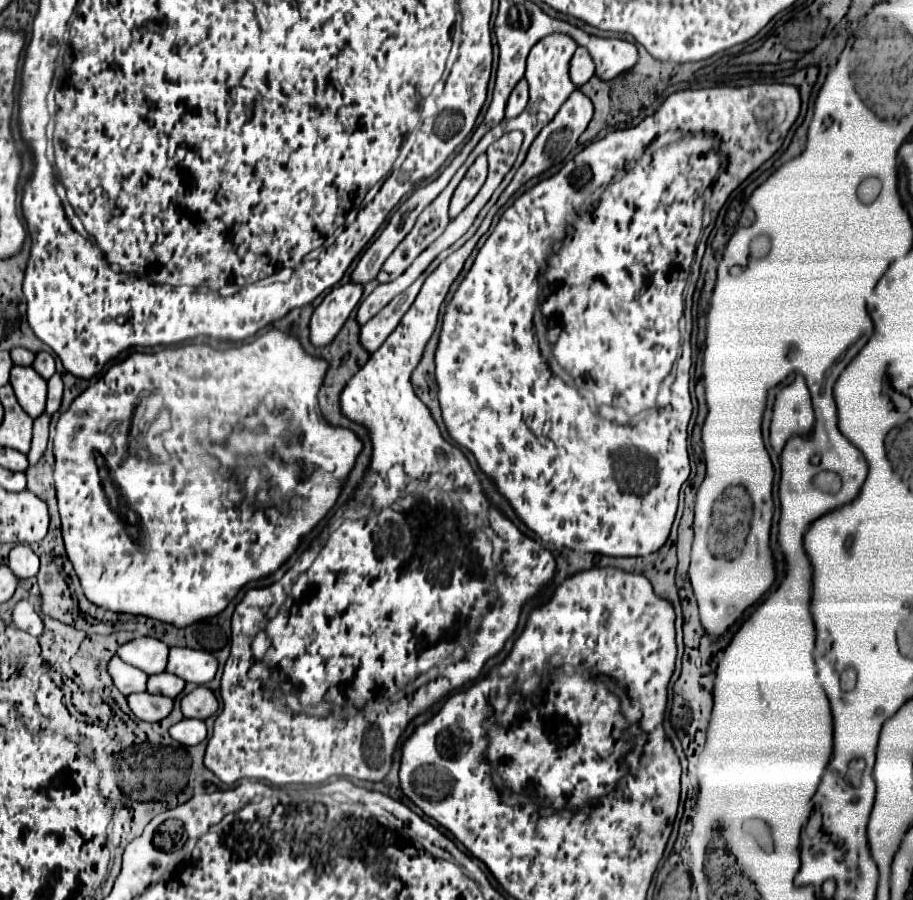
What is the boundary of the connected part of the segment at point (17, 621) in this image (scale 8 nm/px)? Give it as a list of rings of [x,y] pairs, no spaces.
[[[21,599],[13,609],[13,627],[19,631],[27,631],[31,635],[41,635],[43,623],[33,605],[27,599]]]

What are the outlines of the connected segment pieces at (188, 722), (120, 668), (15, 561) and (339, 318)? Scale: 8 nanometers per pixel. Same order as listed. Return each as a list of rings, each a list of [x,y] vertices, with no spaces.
[[[183,719],[169,729],[169,735],[181,745],[197,745],[207,737],[207,729],[201,719]]]
[[[111,657],[107,663],[107,673],[113,679],[113,685],[123,693],[135,693],[135,691],[145,691],[145,683],[147,683],[147,675],[143,671],[139,671],[137,667],[131,667],[127,663],[123,663],[119,657]]]
[[[15,545],[9,553],[9,569],[17,579],[35,577],[39,571],[39,557],[29,545]]]
[[[347,283],[325,295],[321,305],[313,311],[309,323],[309,341],[313,347],[325,347],[335,339],[353,307],[359,303],[361,293],[361,285]]]

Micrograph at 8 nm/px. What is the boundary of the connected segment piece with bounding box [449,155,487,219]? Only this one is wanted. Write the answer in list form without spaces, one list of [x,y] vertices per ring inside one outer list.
[[[479,155],[451,197],[449,219],[455,219],[473,201],[473,197],[479,193],[481,185],[485,183],[485,177],[487,177],[487,157]]]

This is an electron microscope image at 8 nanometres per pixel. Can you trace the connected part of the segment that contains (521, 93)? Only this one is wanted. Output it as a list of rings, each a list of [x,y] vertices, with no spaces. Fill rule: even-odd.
[[[521,79],[517,85],[515,85],[515,89],[513,89],[513,93],[511,93],[511,97],[509,97],[509,101],[507,101],[507,109],[505,109],[505,119],[513,119],[513,117],[517,117],[523,109],[525,109],[525,105],[527,105],[527,101],[529,101],[529,91],[527,91],[527,81],[525,79]]]

